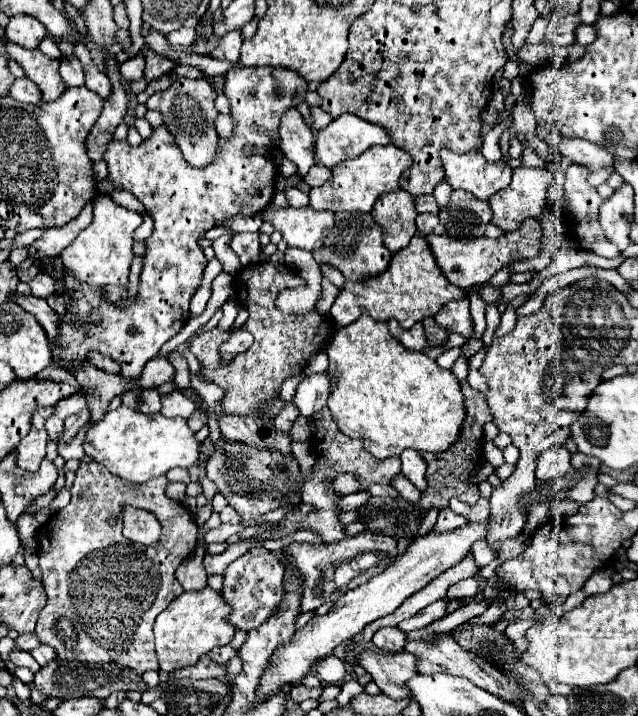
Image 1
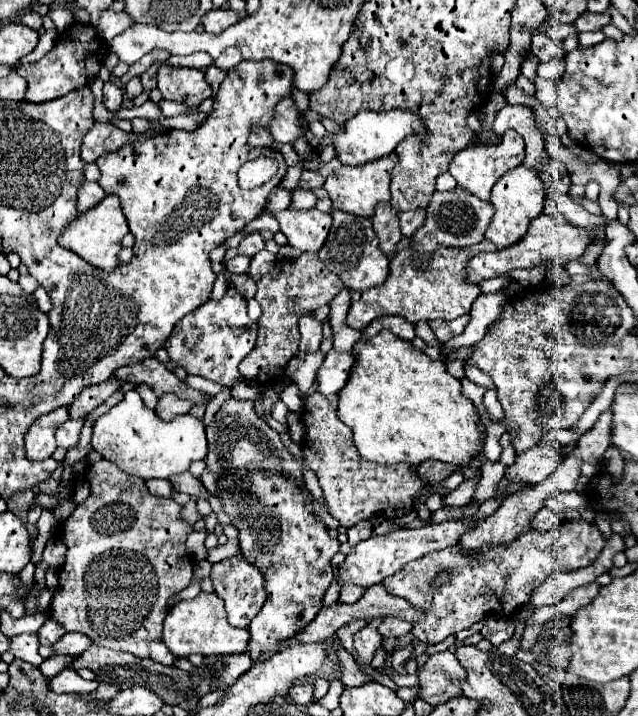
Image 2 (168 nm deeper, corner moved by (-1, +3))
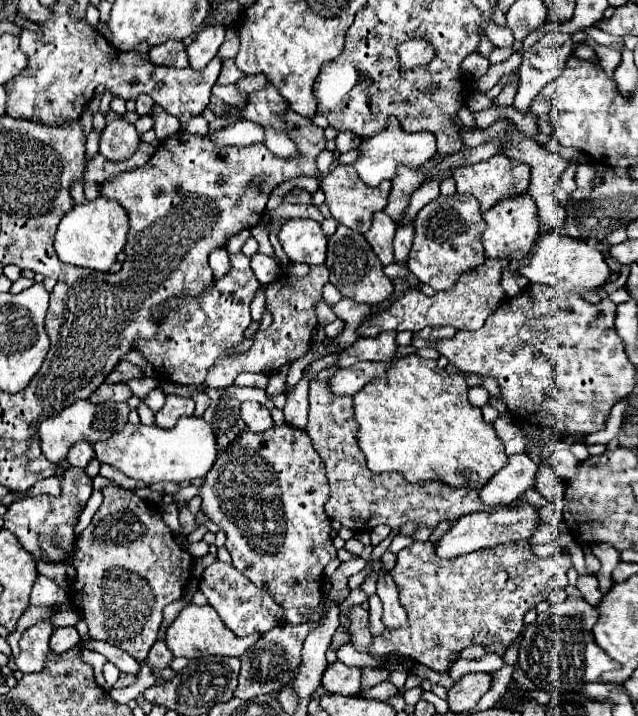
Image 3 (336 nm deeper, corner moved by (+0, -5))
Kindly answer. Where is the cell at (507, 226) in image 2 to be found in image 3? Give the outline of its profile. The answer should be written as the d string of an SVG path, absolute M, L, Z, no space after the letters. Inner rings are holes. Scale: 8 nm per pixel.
M519 195L515 199L503 199L499 201L489 213L483 213L483 219L487 223L481 243L485 249L487 257L493 259L523 259L529 255L531 247L537 241L539 235L539 215L537 215L537 205L531 199L531 195Z

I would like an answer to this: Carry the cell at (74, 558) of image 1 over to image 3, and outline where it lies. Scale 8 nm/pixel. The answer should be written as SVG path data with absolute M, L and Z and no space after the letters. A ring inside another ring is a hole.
M105 487L103 495L105 499L99 511L77 539L77 551L73 559L77 577L69 585L69 599L81 611L85 623L89 625L89 635L95 641L111 643L127 651L137 661L143 661L151 645L157 641L157 631L163 621L163 607L181 599L183 595L183 589L191 577L193 557L179 549L171 529L165 525L155 505L121 487Z

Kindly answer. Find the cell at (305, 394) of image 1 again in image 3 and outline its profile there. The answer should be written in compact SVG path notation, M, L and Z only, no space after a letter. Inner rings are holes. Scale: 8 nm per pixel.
M369 361L355 363L353 367L347 367L347 369L337 369L337 373L329 381L331 391L335 395L353 397L369 381L373 381L377 377L383 377L383 373L387 373L387 369L389 369L387 363L369 363Z

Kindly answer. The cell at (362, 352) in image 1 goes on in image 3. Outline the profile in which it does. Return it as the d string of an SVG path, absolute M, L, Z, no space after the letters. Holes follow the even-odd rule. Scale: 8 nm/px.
M409 355L403 359L393 359L389 373L377 381L367 383L355 397L355 419L359 423L359 447L367 457L367 467L373 473L399 471L407 481L441 481L451 487L469 487L481 489L501 467L507 463L505 447L497 437L493 425L485 423L481 411L473 407L467 399L467 383L461 375L449 377L441 373L437 361L421 359Z

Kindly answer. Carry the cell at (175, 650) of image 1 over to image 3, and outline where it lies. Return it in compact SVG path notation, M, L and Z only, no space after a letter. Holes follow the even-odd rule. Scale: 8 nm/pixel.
M187 605L177 619L171 623L171 627L167 629L165 635L165 643L169 647L169 651L175 657L187 657L187 659L195 659L201 655L225 655L225 657L241 657L249 647L253 647L253 643L259 639L259 633L253 633L249 637L237 637L233 631L229 631L223 621L219 619L217 611L211 605Z

